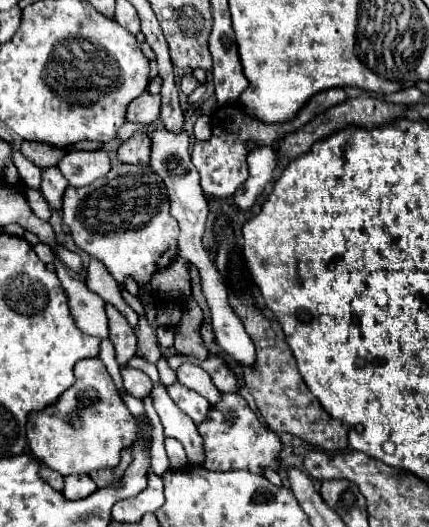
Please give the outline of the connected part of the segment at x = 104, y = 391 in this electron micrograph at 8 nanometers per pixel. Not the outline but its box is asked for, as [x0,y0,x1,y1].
[27,357,137,475]

